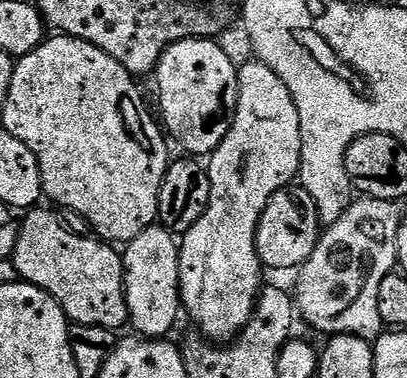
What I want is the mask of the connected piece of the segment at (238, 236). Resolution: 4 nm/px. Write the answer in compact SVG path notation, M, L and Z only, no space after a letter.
M252 61L243 64L237 73L239 81L239 101L235 109L235 121L231 125L231 129L227 133L227 137L223 137L220 145L213 150L212 155L208 156L207 166L209 168L209 176L211 177L211 197L207 209L203 213L203 217L199 217L199 221L195 221L195 225L191 225L189 231L184 232L183 238L180 240L181 260L179 261L179 281L181 282L181 305L186 316L193 318L193 323L198 332L204 338L210 341L229 341L234 338L240 331L249 324L250 317L257 310L257 300L263 290L263 282L261 283L261 274L263 268L261 258L257 252L257 230L259 229L259 221L263 217L263 209L267 209L267 205L271 201L271 197L275 197L277 191L290 186L298 178L301 170L301 126L299 125L299 109L295 109L295 101L291 97L291 93L287 89L287 85L283 85L283 81L275 73L275 69L271 69L266 63L260 61Z

